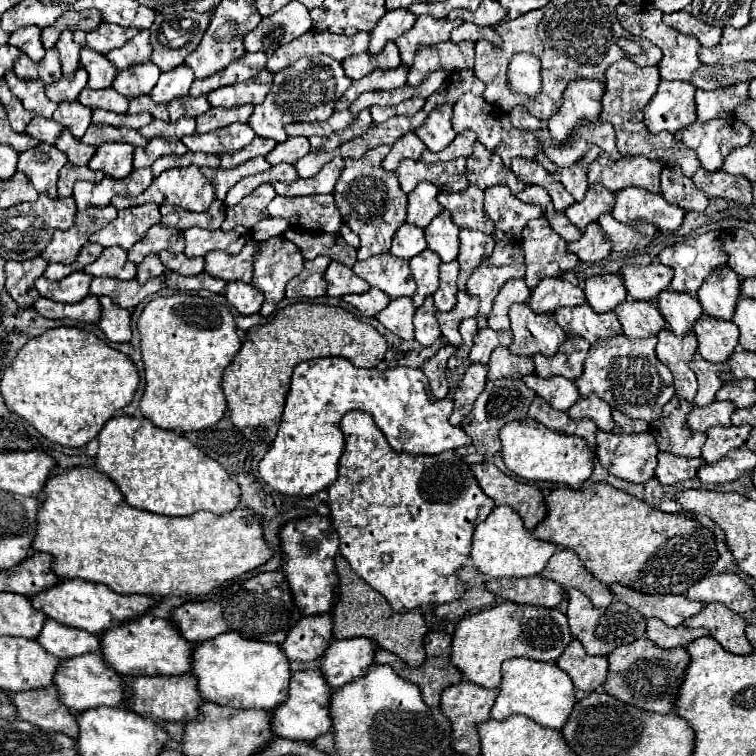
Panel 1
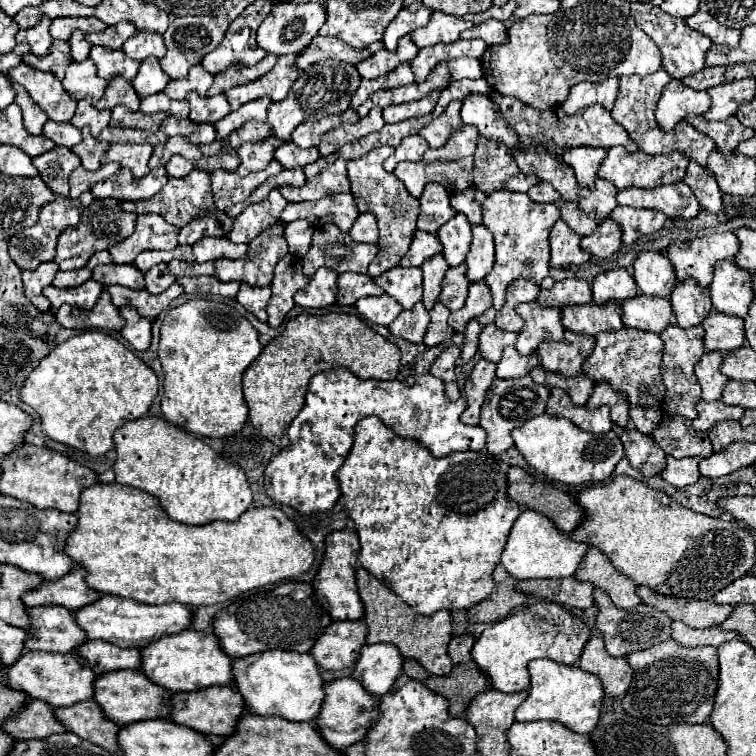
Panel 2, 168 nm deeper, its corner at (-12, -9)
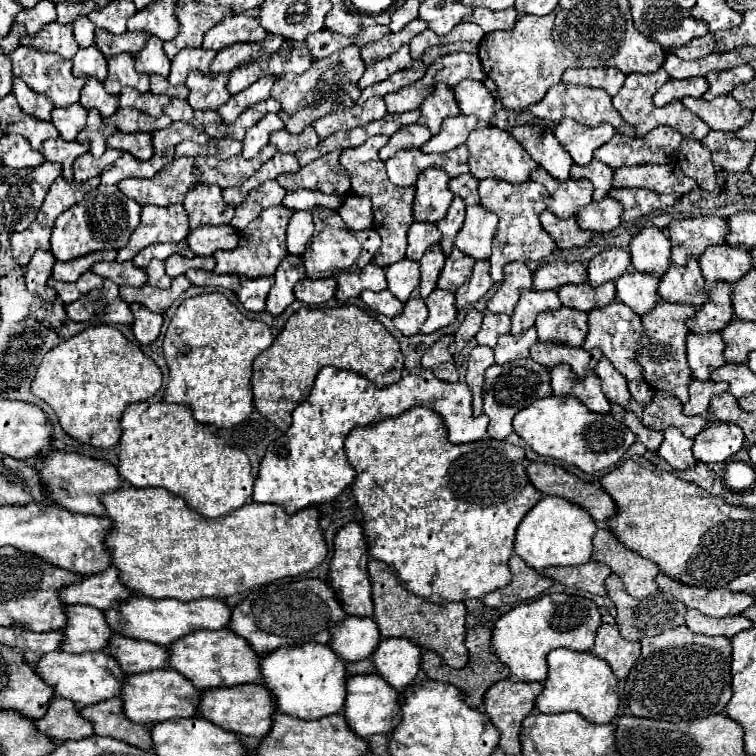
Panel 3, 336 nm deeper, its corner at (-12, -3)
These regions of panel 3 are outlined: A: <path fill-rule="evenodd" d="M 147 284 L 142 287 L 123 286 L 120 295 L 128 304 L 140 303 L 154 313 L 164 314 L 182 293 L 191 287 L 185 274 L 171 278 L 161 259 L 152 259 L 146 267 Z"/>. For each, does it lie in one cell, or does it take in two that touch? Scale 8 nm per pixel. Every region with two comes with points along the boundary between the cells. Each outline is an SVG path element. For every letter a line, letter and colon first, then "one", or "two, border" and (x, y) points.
A: two, border (172, 278), (166, 288), (147, 284)

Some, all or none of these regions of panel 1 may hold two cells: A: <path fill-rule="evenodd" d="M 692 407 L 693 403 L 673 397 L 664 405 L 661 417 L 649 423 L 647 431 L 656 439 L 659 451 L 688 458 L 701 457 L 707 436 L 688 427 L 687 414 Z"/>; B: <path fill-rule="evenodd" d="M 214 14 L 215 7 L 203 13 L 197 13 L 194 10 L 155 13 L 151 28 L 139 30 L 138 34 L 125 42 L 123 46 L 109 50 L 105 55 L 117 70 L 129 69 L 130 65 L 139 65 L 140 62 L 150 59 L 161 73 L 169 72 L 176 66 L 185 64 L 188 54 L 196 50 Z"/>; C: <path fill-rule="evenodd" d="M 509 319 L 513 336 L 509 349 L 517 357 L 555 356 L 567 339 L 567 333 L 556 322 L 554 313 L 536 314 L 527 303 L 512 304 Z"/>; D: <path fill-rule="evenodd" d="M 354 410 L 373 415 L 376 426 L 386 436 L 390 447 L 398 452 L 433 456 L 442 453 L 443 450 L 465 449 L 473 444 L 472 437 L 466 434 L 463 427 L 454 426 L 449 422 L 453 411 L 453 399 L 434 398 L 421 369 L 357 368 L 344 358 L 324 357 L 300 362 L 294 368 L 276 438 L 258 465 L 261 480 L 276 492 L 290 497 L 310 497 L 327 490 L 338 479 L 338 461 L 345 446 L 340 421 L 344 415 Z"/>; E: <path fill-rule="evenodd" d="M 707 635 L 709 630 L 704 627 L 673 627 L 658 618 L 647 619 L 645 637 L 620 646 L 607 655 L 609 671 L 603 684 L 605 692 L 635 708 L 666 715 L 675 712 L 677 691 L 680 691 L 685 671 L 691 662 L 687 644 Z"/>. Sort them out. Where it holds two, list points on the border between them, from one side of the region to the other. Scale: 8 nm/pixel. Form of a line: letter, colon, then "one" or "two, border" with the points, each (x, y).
A: one
B: two, border (149, 29), (148, 40), (151, 45), (149, 58)
C: one
D: one
E: two, border (645, 637), (660, 648), (670, 648), (676, 645), (684, 645), (686, 647)

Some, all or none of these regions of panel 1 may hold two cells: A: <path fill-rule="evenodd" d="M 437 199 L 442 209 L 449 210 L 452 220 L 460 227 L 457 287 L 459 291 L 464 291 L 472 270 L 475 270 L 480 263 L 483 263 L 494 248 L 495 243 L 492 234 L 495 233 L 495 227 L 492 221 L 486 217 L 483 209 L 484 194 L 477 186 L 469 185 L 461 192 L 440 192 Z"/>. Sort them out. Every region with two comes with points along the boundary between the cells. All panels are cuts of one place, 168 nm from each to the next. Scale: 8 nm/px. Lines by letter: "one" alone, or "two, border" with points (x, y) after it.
A: two, border (460, 229), (478, 229), (481, 232), (491, 234)

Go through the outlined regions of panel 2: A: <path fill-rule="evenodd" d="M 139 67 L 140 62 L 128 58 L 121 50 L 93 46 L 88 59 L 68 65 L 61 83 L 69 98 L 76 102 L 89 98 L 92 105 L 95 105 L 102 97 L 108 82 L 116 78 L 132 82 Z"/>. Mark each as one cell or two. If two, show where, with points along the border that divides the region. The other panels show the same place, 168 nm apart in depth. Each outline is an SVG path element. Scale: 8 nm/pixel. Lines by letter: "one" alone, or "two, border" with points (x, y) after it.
A: two, border (88, 58), (95, 66), (96, 73), (107, 82)

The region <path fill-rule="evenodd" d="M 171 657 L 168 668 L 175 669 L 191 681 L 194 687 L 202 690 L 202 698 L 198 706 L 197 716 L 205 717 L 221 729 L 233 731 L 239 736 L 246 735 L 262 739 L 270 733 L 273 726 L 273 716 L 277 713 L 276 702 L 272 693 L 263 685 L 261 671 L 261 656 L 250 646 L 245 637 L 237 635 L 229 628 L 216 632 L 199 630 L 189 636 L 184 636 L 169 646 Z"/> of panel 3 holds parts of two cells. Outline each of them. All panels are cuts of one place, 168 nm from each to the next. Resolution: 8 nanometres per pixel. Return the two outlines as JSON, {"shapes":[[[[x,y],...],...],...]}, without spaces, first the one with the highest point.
{"shapes":[[[[229,628],[216,632],[199,630],[184,636],[169,646],[169,653],[171,657],[168,660],[168,668],[184,675],[194,687],[200,690],[263,684],[261,656],[256,654],[245,637],[237,635]]],[[[245,684],[202,690],[197,716],[205,717],[221,729],[233,731],[239,736],[246,735],[263,740],[265,734],[272,730],[273,716],[276,713],[276,702],[268,688],[263,684]]]]}

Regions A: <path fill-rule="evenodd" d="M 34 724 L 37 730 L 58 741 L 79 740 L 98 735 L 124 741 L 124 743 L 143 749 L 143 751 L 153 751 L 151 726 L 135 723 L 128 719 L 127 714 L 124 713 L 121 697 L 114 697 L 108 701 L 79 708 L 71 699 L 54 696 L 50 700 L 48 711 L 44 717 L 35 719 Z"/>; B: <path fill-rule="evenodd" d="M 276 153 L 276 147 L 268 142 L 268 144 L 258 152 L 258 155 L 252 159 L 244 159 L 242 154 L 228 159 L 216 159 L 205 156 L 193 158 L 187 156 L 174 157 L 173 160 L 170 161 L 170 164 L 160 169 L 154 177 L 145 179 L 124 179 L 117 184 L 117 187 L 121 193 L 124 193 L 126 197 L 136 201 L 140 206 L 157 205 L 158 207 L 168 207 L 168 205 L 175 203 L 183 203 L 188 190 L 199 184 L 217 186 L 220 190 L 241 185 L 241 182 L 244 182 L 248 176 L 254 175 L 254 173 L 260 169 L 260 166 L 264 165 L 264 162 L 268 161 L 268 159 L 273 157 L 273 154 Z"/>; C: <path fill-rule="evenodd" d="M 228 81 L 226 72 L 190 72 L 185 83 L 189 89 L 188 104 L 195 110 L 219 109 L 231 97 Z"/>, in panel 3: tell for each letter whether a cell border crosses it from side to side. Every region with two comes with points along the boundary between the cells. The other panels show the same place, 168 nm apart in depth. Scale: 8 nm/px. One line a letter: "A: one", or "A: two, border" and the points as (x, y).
A: two, border (80, 708), (79, 712), (91, 722), (95, 734)
B: two, border (193, 158), (192, 176), (199, 183)
C: one

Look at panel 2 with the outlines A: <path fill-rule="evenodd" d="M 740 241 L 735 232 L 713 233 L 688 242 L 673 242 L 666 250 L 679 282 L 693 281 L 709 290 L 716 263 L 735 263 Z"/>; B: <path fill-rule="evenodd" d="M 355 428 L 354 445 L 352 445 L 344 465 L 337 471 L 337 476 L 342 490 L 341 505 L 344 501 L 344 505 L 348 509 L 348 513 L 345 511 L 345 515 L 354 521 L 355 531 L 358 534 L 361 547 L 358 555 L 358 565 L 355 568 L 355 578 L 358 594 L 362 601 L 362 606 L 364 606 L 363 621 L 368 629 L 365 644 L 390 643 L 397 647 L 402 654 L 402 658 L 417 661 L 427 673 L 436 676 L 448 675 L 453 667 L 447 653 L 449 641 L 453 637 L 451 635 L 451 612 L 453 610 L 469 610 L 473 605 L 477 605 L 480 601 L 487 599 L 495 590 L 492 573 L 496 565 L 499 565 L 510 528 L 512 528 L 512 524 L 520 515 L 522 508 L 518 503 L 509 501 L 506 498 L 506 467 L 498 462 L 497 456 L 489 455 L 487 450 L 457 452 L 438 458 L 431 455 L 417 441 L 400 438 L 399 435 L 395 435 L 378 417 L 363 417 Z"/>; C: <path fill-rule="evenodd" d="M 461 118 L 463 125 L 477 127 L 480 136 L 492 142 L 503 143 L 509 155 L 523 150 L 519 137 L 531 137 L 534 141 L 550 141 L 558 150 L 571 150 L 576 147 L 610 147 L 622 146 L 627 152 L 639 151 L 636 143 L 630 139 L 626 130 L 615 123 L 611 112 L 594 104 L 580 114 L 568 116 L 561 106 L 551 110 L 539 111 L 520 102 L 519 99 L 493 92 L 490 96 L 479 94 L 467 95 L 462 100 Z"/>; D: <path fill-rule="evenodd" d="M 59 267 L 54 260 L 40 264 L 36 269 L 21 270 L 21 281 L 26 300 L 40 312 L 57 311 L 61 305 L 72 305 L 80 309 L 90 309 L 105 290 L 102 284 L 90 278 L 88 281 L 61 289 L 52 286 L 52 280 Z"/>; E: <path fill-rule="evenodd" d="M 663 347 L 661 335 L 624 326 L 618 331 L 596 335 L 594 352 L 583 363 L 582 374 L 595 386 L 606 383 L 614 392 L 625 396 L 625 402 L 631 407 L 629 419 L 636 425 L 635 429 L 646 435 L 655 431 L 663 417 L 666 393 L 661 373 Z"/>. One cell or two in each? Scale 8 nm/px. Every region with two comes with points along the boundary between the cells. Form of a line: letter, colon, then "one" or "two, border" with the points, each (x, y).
A: one
B: two, border (358, 565), (381, 580), (420, 614), (430, 616), (440, 609), (450, 612)
C: two, border (488, 96), (496, 103), (501, 116), (519, 136)
D: two, border (50, 285), (47, 285), (41, 291), (49, 302), (49, 309)
E: two, border (631, 408), (633, 406), (642, 406), (647, 409), (659, 409), (661, 411)

